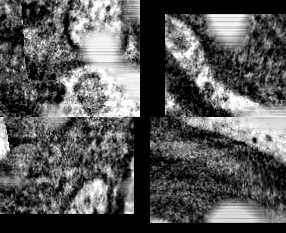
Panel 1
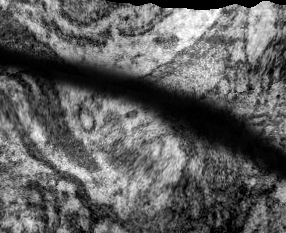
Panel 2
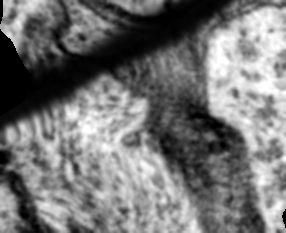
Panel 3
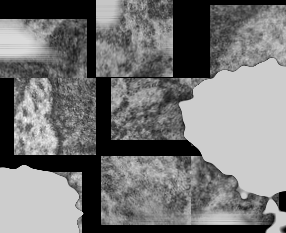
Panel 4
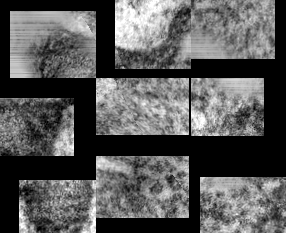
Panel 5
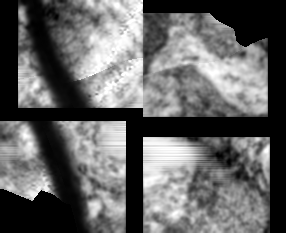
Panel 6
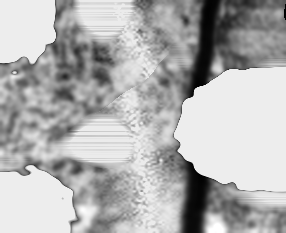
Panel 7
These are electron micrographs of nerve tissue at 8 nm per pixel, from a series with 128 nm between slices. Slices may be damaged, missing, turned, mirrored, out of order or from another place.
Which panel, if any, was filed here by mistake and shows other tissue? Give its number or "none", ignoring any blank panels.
none

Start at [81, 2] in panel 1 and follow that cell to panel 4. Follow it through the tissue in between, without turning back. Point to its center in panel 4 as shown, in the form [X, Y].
[32, 141]

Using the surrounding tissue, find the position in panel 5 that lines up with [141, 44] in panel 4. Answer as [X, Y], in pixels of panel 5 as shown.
[275, 232]

